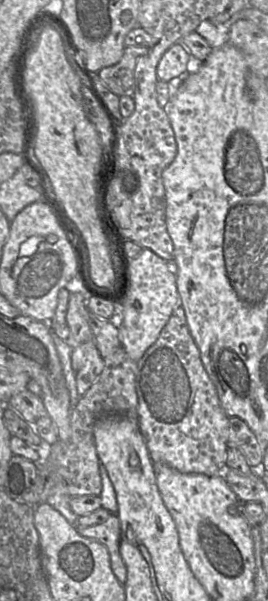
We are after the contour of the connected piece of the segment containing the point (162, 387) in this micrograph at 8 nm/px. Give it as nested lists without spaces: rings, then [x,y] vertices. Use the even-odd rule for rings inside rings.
[[[177,306],[156,342],[137,362],[135,386],[138,395],[137,419],[153,463],[164,463],[181,473],[217,475],[226,467],[229,419],[201,360],[187,324],[184,309]]]

